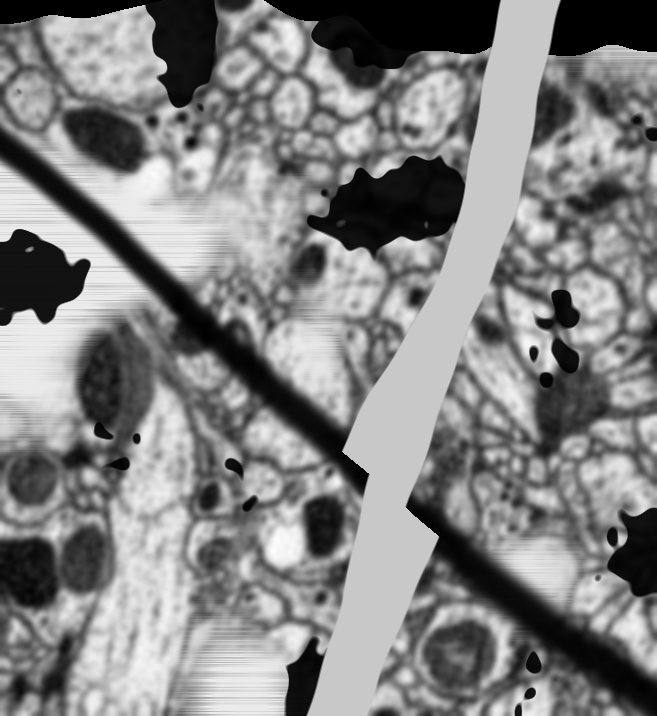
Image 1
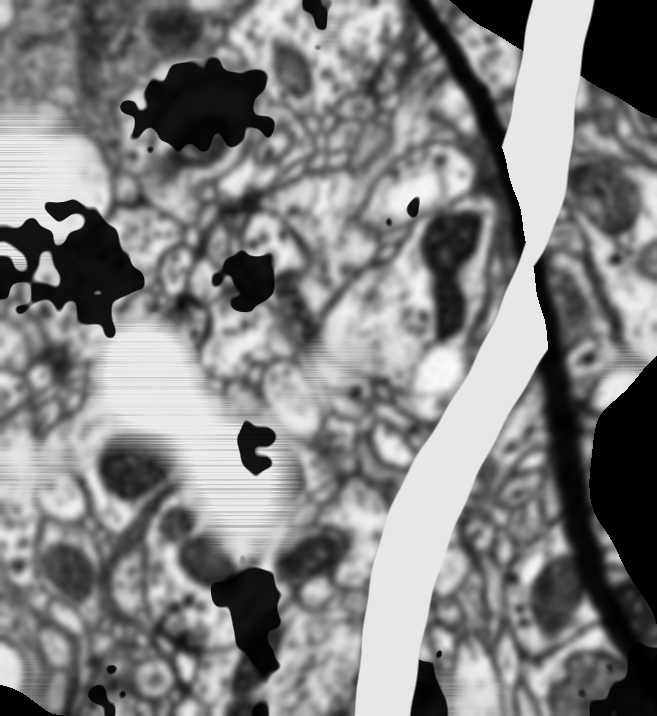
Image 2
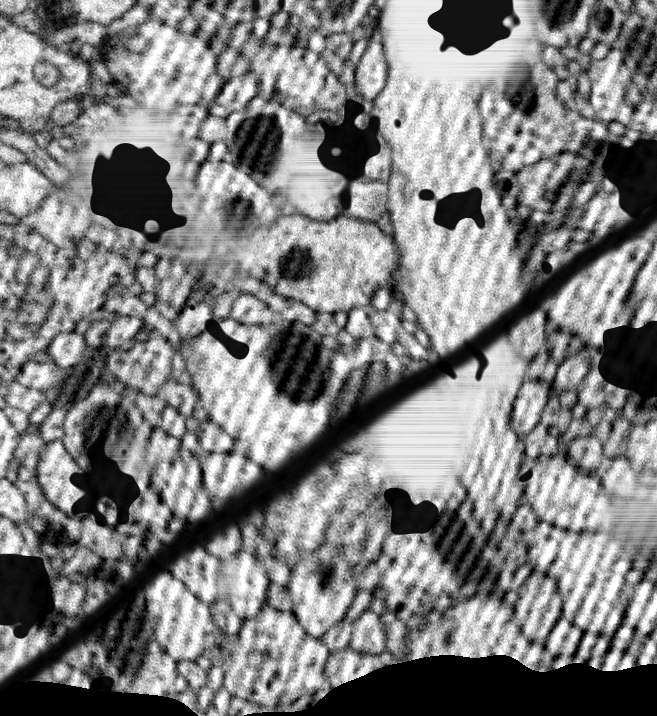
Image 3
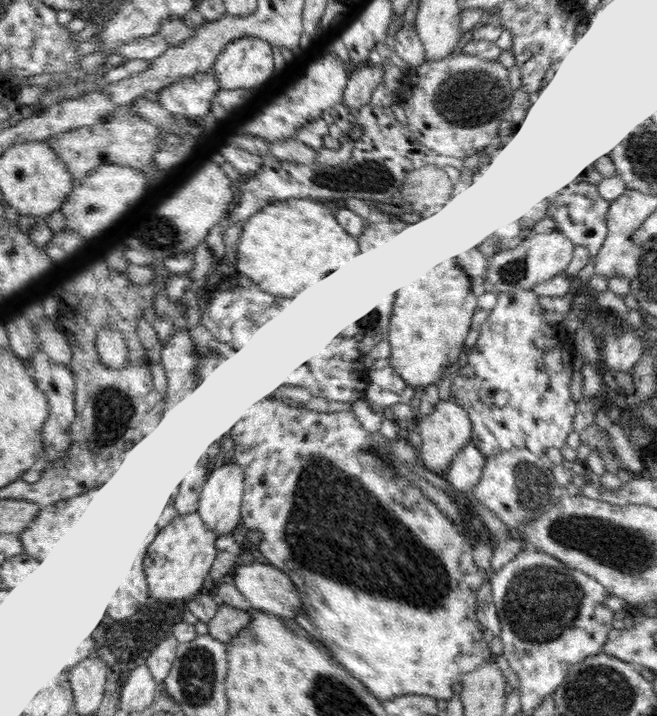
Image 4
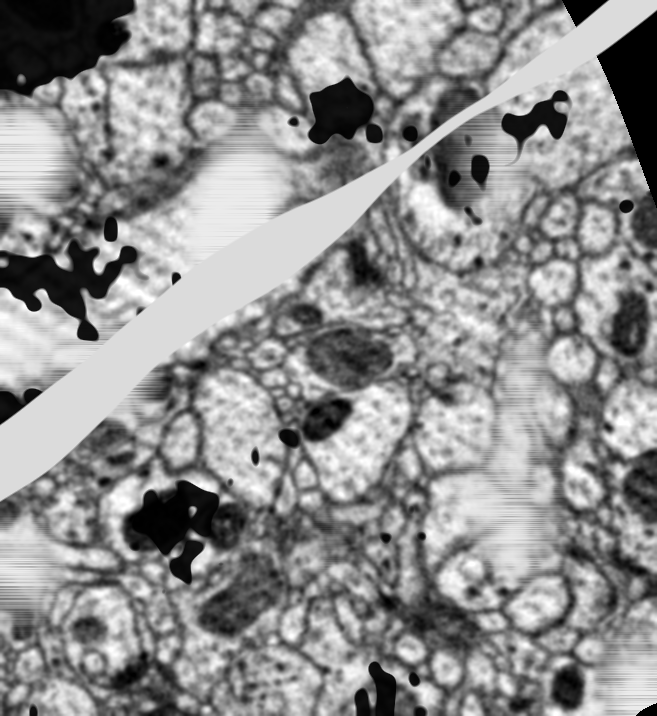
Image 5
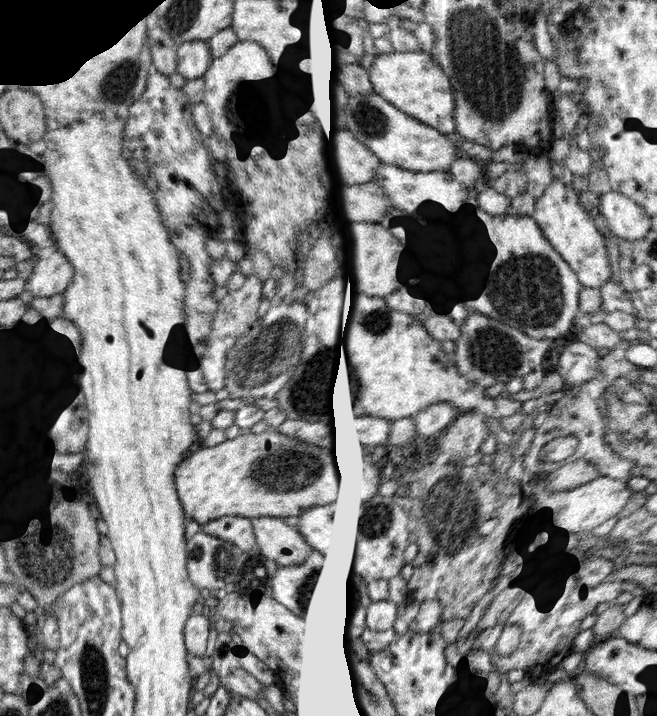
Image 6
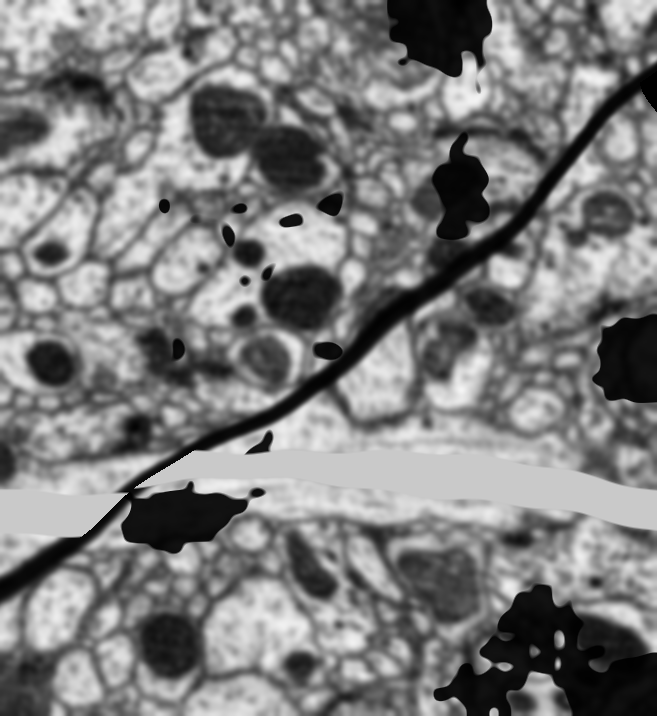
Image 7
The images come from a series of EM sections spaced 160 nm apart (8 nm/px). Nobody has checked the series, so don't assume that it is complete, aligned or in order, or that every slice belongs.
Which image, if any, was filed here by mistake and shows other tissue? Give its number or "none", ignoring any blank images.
2

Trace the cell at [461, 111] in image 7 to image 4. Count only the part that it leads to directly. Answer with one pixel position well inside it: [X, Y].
[438, 19]

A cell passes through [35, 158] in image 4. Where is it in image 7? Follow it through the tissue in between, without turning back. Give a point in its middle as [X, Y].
[18, 206]

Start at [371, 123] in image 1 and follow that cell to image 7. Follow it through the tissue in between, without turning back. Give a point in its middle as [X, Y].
[38, 298]

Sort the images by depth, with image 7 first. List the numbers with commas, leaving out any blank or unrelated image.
7, 6, 3, 5, 1, 4

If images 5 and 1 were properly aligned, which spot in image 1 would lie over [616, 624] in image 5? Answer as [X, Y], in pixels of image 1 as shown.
[645, 241]

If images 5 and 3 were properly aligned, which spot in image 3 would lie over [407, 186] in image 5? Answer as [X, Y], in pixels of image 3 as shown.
[470, 491]

